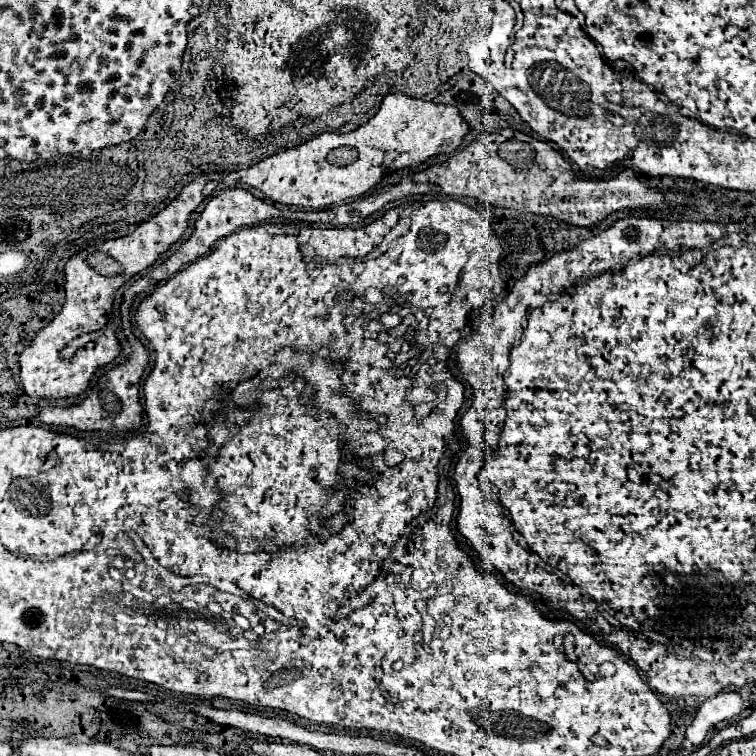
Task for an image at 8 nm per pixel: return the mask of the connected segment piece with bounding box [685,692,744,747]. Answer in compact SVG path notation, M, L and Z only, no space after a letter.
M720 692L718 696L706 700L700 706L694 722L685 731L685 738L694 746L701 746L706 734L710 732L710 728L714 728L722 720L732 720L732 718L740 716L742 710L744 710L744 706L742 706L740 694Z

